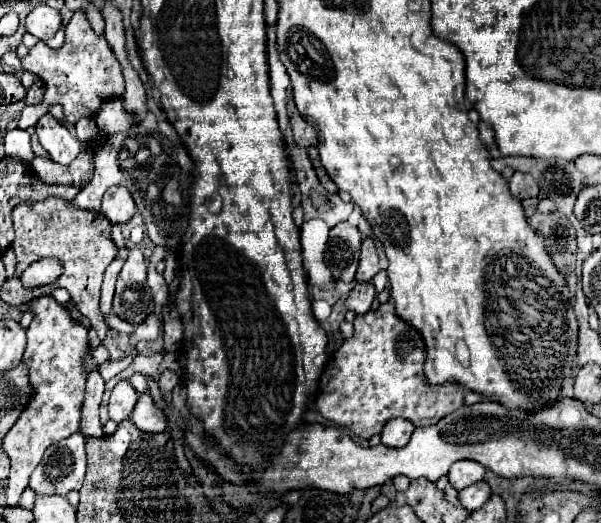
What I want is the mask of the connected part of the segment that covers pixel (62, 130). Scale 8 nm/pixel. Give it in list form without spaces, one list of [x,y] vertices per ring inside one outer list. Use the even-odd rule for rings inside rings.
[[[51,114],[41,116],[41,120],[35,126],[35,134],[39,144],[49,152],[51,160],[57,164],[63,164],[63,166],[71,164],[81,150],[81,142],[73,138],[67,126],[55,120]]]

